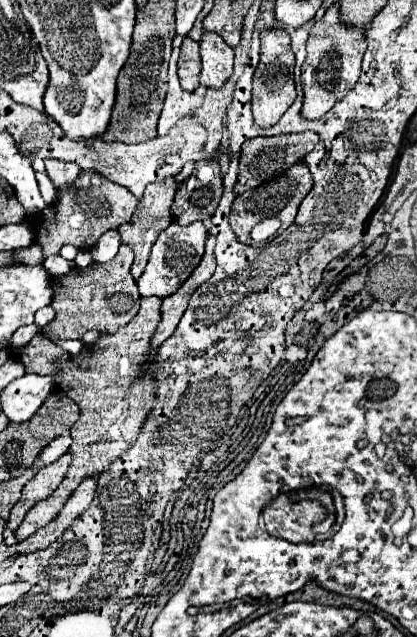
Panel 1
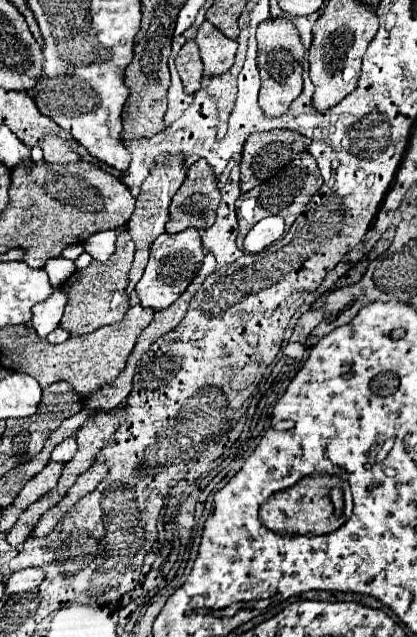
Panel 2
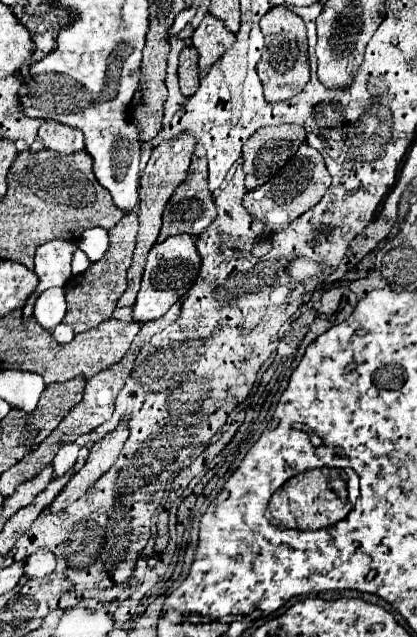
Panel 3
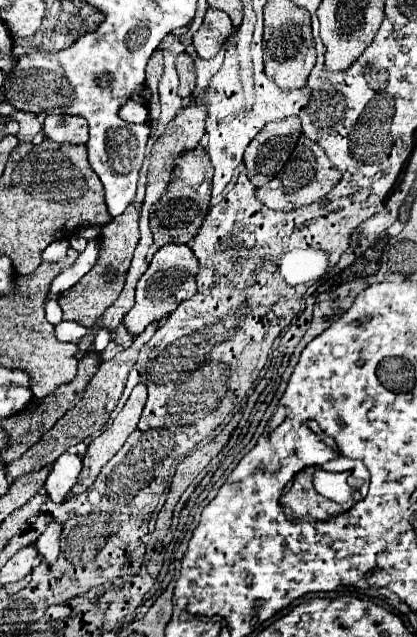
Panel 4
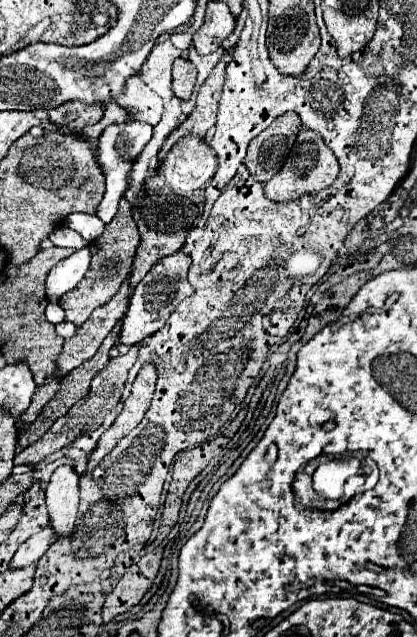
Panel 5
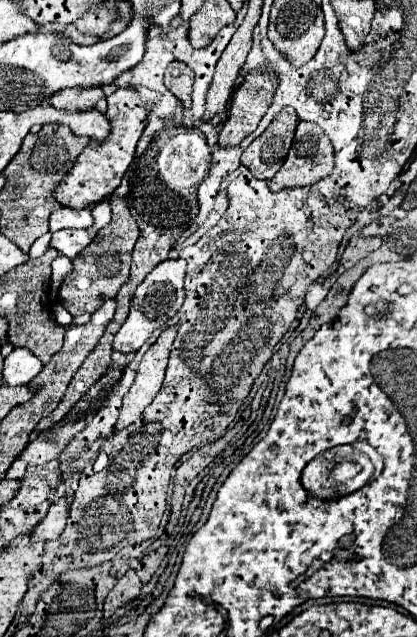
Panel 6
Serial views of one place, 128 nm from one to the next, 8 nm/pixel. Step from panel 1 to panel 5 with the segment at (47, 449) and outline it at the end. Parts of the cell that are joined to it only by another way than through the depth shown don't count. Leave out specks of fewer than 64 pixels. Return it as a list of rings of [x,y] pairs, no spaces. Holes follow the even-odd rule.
[[[62,464],[54,470],[46,486],[46,506],[50,512],[50,526],[56,538],[64,538],[72,532],[78,512],[78,482],[80,476],[70,464]],[[46,526],[42,532],[34,534],[28,542],[24,542],[18,552],[12,556],[10,560],[10,568],[18,570],[24,568],[28,564],[34,564],[40,560],[40,556],[50,548],[50,544],[54,542],[54,532],[50,530],[50,526]]]

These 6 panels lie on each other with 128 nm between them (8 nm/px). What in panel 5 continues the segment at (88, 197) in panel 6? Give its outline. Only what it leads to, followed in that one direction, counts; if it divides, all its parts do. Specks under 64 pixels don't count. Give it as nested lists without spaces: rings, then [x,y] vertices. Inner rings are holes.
[[[132,76],[128,80],[124,96],[118,96],[114,102],[128,108],[128,110],[136,110],[132,120],[142,120],[142,122],[148,122],[152,126],[160,122],[162,100],[138,76]]]

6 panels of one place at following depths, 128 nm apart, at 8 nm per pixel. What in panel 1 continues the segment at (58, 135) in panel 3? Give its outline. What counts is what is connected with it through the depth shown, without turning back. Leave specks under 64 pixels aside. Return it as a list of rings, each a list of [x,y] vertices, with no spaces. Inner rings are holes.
[[[46,160],[46,172],[50,176],[50,180],[54,182],[54,186],[58,190],[62,190],[64,186],[70,186],[72,182],[76,182],[76,178],[80,176],[80,166],[72,164],[72,162],[60,162],[60,160]]]

